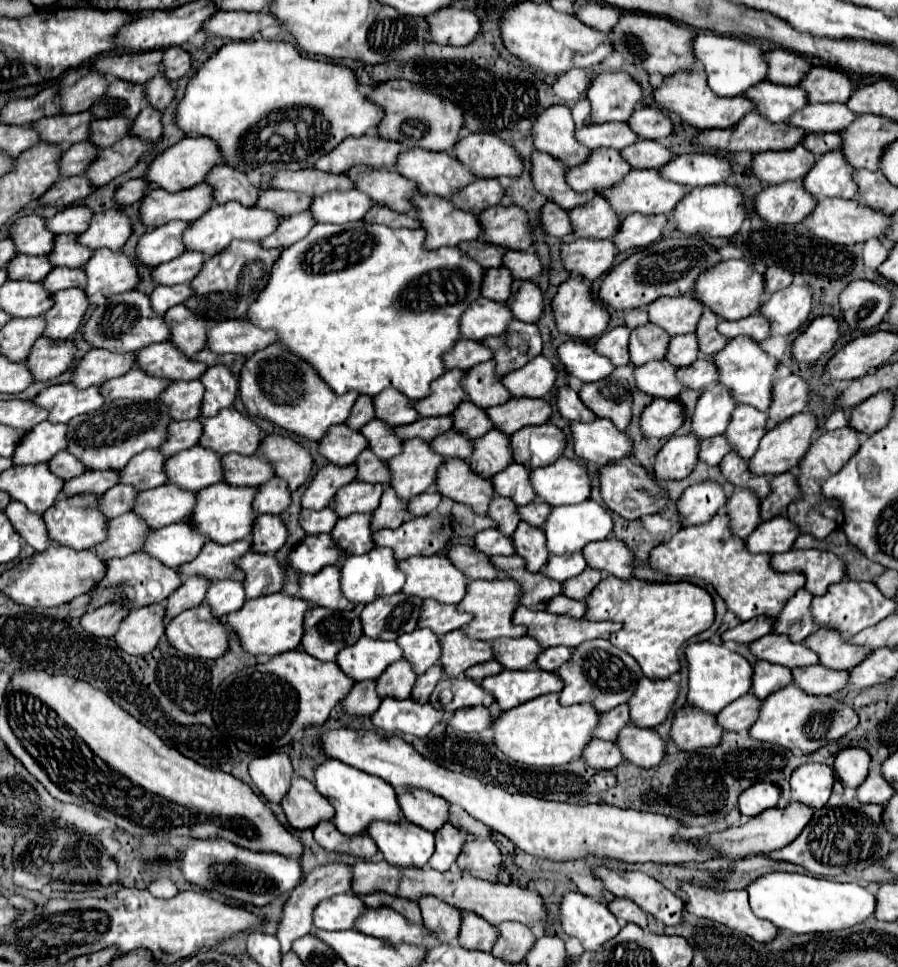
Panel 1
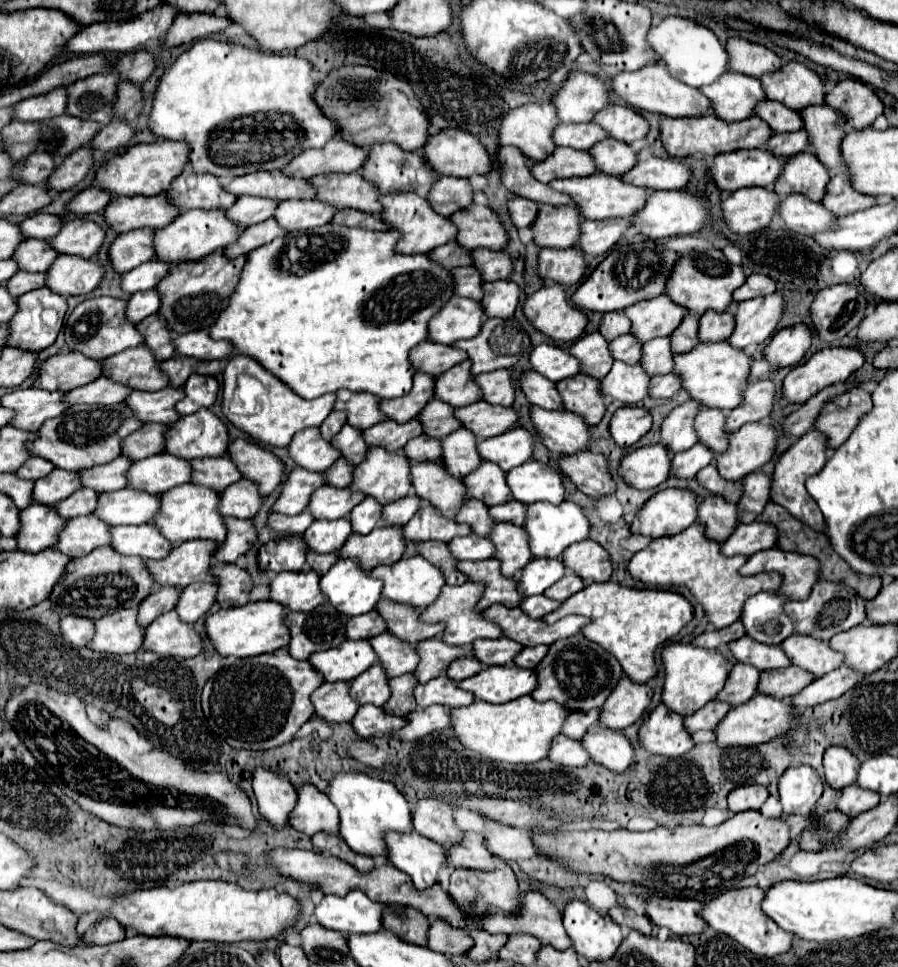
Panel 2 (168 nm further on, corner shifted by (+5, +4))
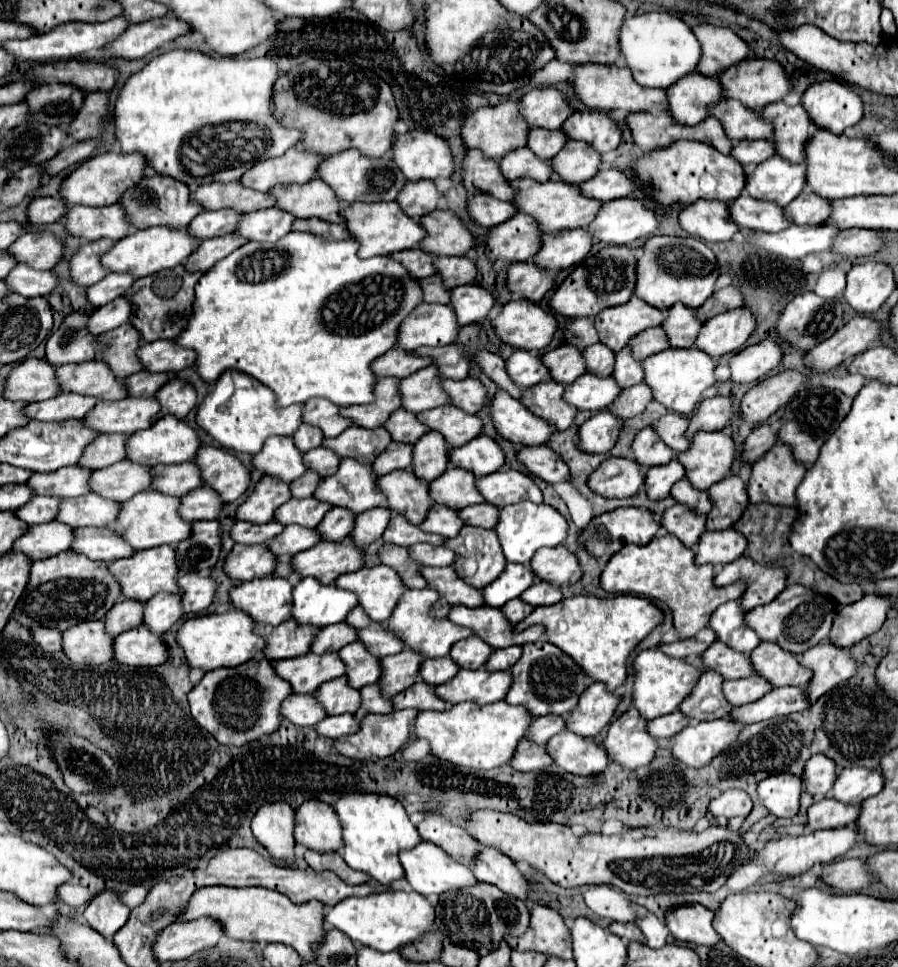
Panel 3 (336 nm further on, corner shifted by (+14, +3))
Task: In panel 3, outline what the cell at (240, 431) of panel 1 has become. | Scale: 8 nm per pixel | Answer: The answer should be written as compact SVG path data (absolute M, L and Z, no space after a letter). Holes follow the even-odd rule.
M166 415L162 419L158 419L152 427L148 427L146 431L136 431L134 435L128 437L126 441L126 459L144 467L154 467L154 465L170 465L170 463L184 463L184 461L192 461L196 451L200 447L200 439L198 433L194 429L190 429L184 421L176 419L174 415Z

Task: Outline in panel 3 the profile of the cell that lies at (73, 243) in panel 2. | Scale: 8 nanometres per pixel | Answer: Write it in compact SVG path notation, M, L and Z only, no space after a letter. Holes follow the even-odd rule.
M48 231L46 233L24 233L8 249L8 253L18 263L30 265L32 269L38 269L38 271L52 269L62 257L62 251L64 251L62 241L58 241Z

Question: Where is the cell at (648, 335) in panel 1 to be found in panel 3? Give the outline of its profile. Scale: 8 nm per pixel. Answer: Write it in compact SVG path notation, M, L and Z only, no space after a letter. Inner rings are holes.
M590 345L582 351L582 357L586 357L586 373L592 373L596 377L608 377L614 369L614 353L602 345Z

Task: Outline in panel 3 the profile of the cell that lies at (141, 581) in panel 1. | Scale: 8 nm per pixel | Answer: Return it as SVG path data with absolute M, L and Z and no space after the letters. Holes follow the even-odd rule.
M66 551L58 553L58 557L48 557L46 561L32 563L30 581L16 605L14 615L24 627L40 625L66 631L82 621L102 619L112 609L112 605L122 599L124 597L120 585L108 573L104 561L92 561L86 555Z

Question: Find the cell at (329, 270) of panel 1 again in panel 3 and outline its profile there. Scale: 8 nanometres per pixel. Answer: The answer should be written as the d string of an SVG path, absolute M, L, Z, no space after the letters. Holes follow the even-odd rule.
M288 233L286 237L282 237L282 239L278 239L276 243L270 243L270 245L262 245L262 243L254 243L254 241L244 243L240 249L232 251L228 257L218 261L212 269L208 269L200 277L200 281L196 283L194 309L192 309L190 321L188 321L186 329L182 329L182 333L174 339L174 343L182 345L182 347L188 347L196 353L196 373L200 375L202 381L212 385L224 371L236 369L240 373L252 375L262 385L272 389L274 395L276 395L276 405L278 407L288 407L288 405L294 405L294 403L306 403L312 397L324 397L324 399L328 399L330 403L334 403L338 407L362 405L362 403L374 401L372 389L374 389L376 377L370 369L370 363L396 345L396 329L404 321L404 317L422 301L422 291L420 291L416 279L410 277L408 271L400 263L390 261L388 257L360 259L356 255L356 251L358 251L358 243L354 239L322 241L320 237L310 235L310 233Z

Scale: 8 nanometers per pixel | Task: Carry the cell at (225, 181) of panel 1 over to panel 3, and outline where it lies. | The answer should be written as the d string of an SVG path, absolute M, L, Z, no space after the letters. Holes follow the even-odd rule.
M150 173L142 177L136 187L126 189L118 199L118 205L124 209L124 217L134 229L148 229L148 227L168 227L168 229L186 229L192 217L196 217L202 207L190 201L190 189L182 181L174 181L172 177Z

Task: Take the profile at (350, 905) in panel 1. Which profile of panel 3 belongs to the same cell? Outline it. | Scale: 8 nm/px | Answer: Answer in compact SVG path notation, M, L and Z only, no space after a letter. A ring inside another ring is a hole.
M384 891L366 897L348 897L334 907L328 907L326 925L346 933L358 947L372 947L376 951L398 951L400 947L418 941L434 927L434 907L426 897L414 891Z

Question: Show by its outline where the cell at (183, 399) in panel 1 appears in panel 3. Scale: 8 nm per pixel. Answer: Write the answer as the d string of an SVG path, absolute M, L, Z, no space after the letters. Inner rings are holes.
M126 397L122 401L98 401L82 421L98 433L126 433L132 435L150 427L150 419L158 413L160 405L154 397Z

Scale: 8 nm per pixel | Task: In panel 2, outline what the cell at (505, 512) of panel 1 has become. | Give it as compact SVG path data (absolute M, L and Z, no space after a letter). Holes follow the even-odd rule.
M469 498L463 504L455 522L469 524L473 528L473 532L479 534L479 536L489 536L491 528L493 528L493 520L489 516L489 506L483 504L481 500L475 500L475 498Z

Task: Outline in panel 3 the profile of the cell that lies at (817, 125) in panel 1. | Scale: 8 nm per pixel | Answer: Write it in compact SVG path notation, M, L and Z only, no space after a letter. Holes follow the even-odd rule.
M734 99L718 101L718 105L710 109L710 115L722 121L726 137L732 137L734 143L742 139L770 139L774 135L772 123L762 121L754 109Z

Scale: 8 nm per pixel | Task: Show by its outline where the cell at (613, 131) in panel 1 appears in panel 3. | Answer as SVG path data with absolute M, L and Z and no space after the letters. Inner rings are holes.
M530 129L526 147L536 153L536 157L552 159L566 143L566 135L562 131L550 131L550 129Z

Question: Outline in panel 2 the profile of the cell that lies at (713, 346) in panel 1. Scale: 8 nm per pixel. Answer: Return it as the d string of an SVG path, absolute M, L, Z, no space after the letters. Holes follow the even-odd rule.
M689 312L683 318L683 322L679 324L679 328L671 334L671 350L675 354L683 354L683 352L693 350L699 344L697 332L699 332L699 314Z

